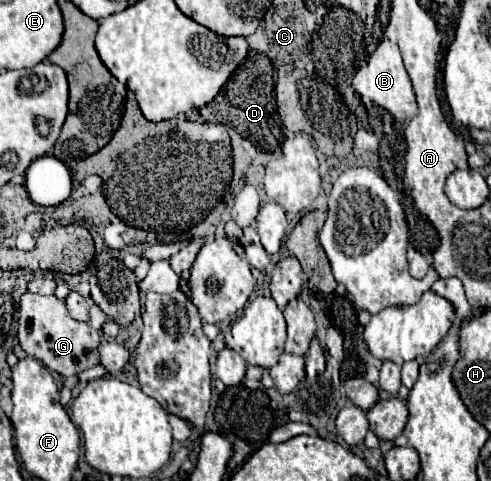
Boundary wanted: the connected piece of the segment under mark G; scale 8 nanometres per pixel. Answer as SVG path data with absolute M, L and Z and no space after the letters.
M32 292L22 296L18 310L18 340L26 354L34 356L46 368L62 376L76 376L78 372L96 366L100 360L100 334L86 322L72 320L64 308L64 302L56 296L40 296Z

